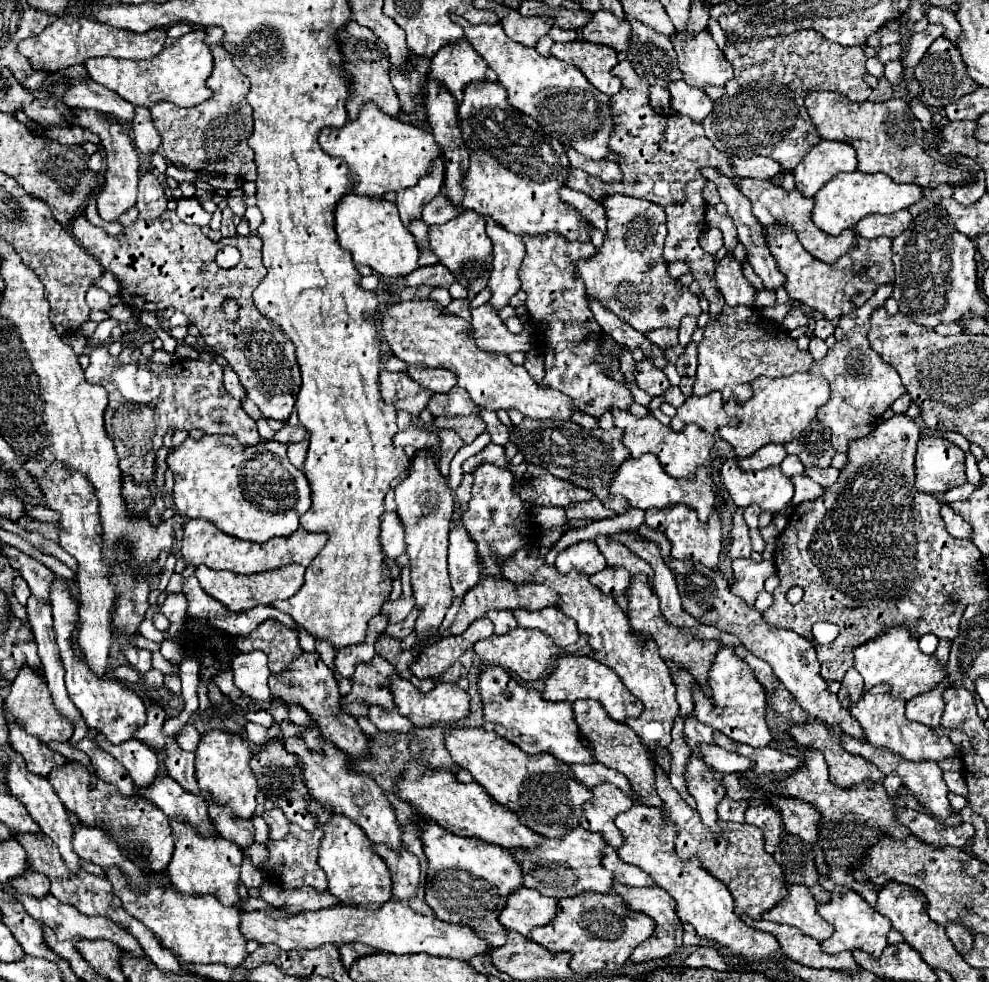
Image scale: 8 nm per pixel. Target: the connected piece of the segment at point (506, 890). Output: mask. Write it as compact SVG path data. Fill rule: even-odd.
M422 816L416 818L416 826L420 828L424 854L428 858L426 904L434 910L436 918L450 924L466 924L492 948L502 946L506 942L506 928L498 924L498 914L508 894L522 888L522 868L512 852L478 838L456 836Z

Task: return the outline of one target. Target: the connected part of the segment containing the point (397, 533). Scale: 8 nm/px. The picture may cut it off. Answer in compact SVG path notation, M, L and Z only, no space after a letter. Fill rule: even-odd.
M386 512L382 516L380 542L382 542L382 550L384 550L386 558L398 558L406 550L402 522L398 520L398 514L396 512Z

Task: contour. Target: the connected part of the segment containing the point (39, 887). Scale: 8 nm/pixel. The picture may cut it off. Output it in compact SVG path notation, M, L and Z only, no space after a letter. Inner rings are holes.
M30 868L30 872L26 872L26 876L18 876L18 880L12 880L12 886L18 892L26 892L26 894L32 894L36 898L42 898L48 894L50 880L46 876L42 876L40 872L34 872Z

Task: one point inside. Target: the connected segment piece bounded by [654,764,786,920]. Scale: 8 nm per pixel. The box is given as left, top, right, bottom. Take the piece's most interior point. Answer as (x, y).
(737, 858)

